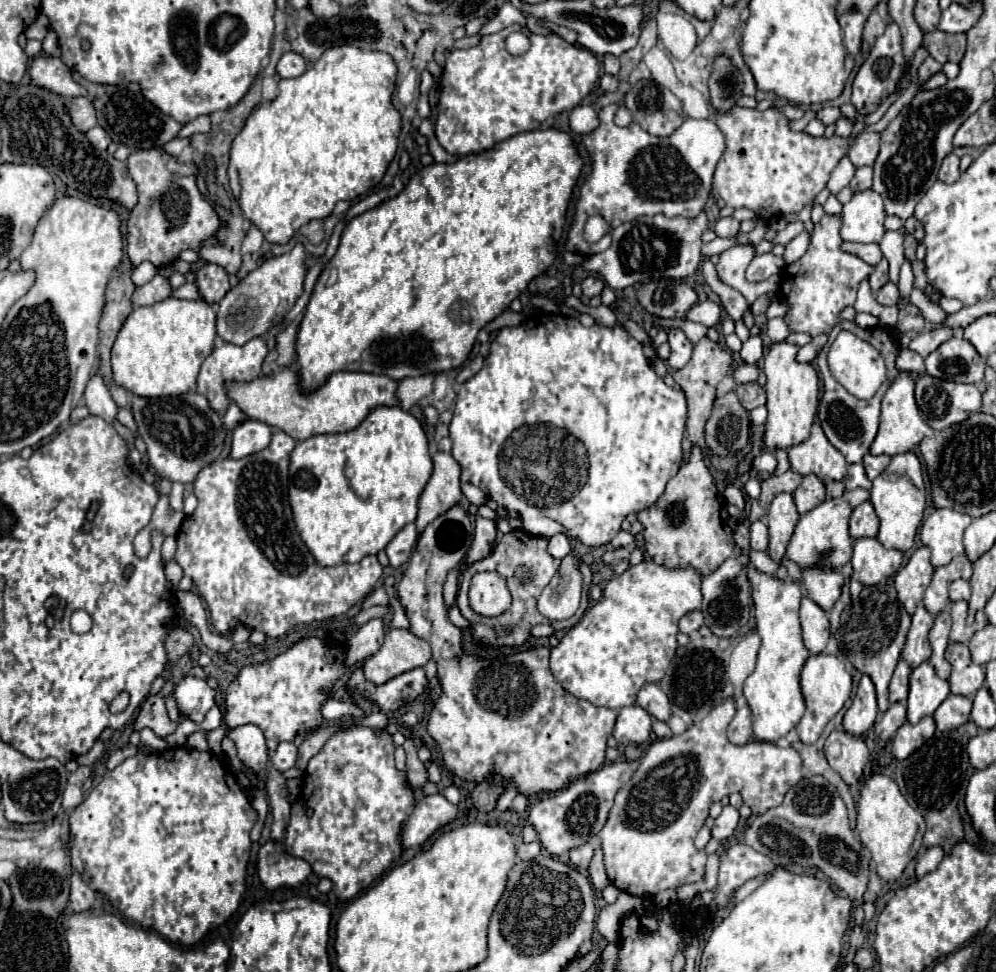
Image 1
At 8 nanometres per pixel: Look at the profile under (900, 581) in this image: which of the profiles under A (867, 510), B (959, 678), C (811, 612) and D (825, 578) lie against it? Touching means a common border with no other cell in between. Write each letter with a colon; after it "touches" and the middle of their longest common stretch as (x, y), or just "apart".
A: apart
B: apart
C: apart
D: apart

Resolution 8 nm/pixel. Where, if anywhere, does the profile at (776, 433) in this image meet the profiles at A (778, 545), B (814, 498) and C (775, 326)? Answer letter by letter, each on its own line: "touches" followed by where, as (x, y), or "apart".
A: apart
B: apart
C: touches (777, 341)

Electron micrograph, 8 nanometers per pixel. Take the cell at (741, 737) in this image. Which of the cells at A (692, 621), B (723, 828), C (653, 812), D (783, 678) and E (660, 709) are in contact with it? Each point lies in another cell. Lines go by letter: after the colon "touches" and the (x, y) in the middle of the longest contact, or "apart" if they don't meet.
A: apart
B: apart
C: touches (728, 726)
D: touches (751, 715)
E: apart

